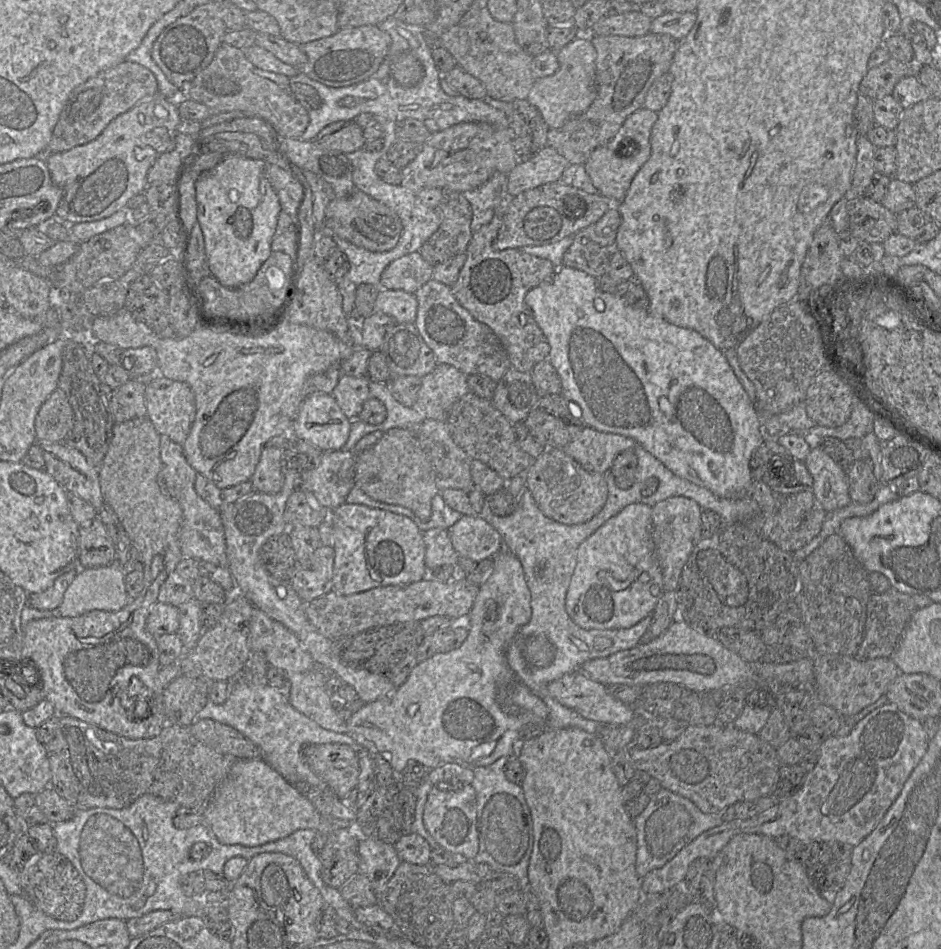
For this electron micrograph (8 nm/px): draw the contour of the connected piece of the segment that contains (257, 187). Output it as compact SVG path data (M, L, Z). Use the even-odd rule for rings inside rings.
M229 155L220 161L214 168L203 172L196 180L195 191L197 204L197 221L199 222L204 236L205 252L208 263L207 270L213 277L218 280L221 285L225 287L237 287L251 281L272 252L271 242L277 227L278 216L281 212L281 205L277 193L266 177L266 166L267 164L262 160L251 159L238 155Z

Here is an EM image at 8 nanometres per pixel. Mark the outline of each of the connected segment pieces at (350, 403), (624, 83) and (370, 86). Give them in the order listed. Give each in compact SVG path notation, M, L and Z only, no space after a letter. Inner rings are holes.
M341 375L331 394L348 419L358 418L364 402L370 397L370 382L367 375L359 377Z
M647 33L639 37L627 36L591 36L591 42L596 49L595 83L596 97L586 111L571 117L563 126L549 129L547 145L562 155L569 164L583 164L591 153L612 138L624 123L625 119L643 107L645 96L654 83L669 71L678 42L665 34Z
M398 15L388 18L378 26L390 35L391 45L378 70L368 79L347 87L335 88L314 81L303 73L290 77L289 91L291 83L300 82L313 87L321 99L319 108L308 111L309 124L301 135L301 140L311 141L327 125L353 120L361 113L371 113L379 121L434 119L439 130L465 122L485 122L498 129L508 127L505 112L490 106L483 99L469 99L462 95L449 96L442 90L442 74L434 63L431 43L423 27L407 24ZM349 97L355 99L355 105L341 106L341 101Z

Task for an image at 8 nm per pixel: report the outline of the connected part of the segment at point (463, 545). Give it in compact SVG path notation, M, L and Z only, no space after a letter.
M463 515L447 530L460 557L478 562L492 558L504 549L498 531L480 516Z

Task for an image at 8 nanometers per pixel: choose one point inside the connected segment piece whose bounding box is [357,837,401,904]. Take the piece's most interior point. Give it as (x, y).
(378, 860)

